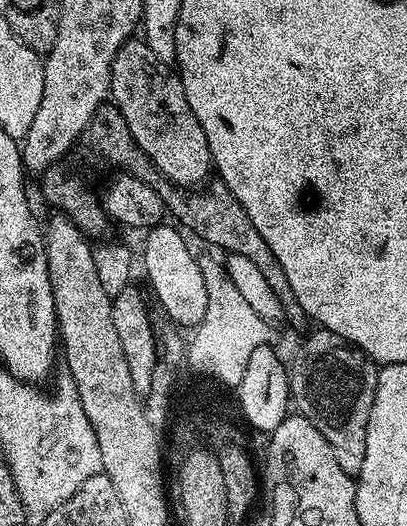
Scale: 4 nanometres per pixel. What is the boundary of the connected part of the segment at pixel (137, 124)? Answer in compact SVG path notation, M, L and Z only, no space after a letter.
M145 39L127 40L126 45L116 54L112 62L109 99L124 118L124 122L128 122L128 130L136 146L140 146L143 154L154 163L155 173L163 181L175 184L178 188L194 190L211 179L209 176L210 172L212 176L212 161L208 138L204 138L204 126L200 126L196 114L192 114L192 106L188 106L188 98L184 94L182 81L172 71L171 65L156 58L156 54L152 54Z

